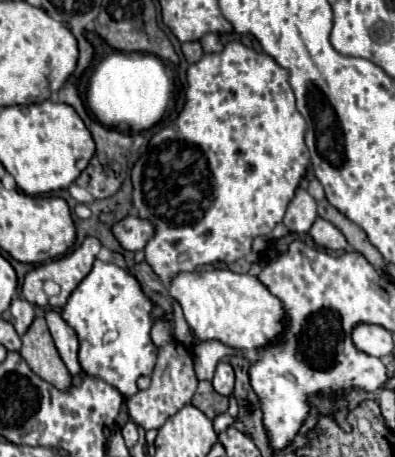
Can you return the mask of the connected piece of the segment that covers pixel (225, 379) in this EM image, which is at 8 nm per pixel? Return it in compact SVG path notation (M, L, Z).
M220 362L216 368L216 374L212 378L212 386L222 396L232 396L234 390L234 370L228 362Z

